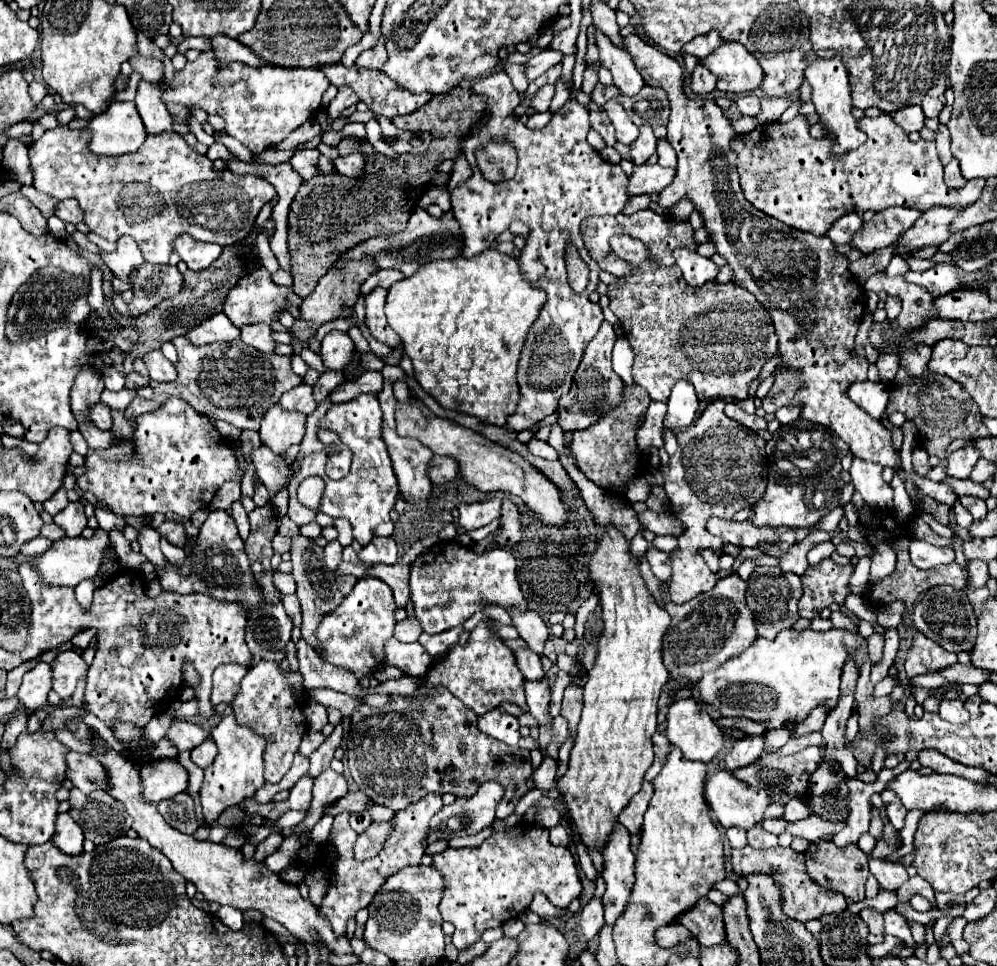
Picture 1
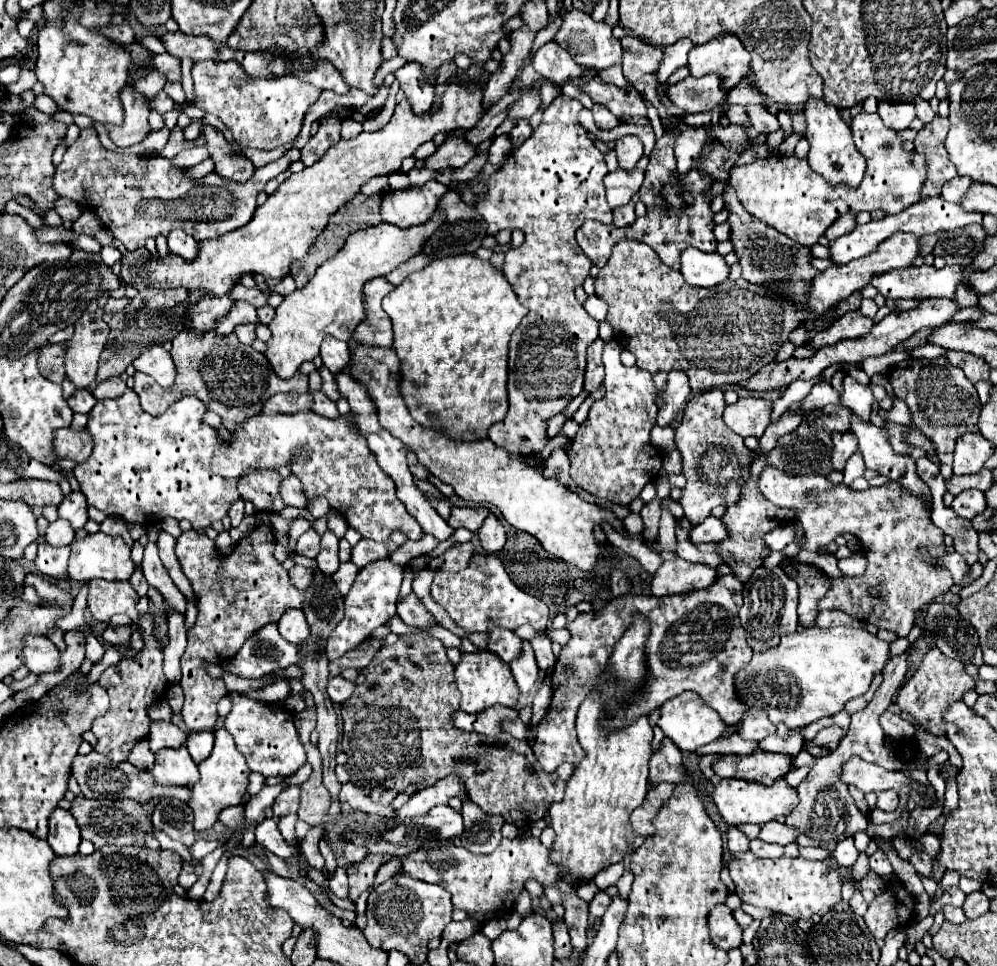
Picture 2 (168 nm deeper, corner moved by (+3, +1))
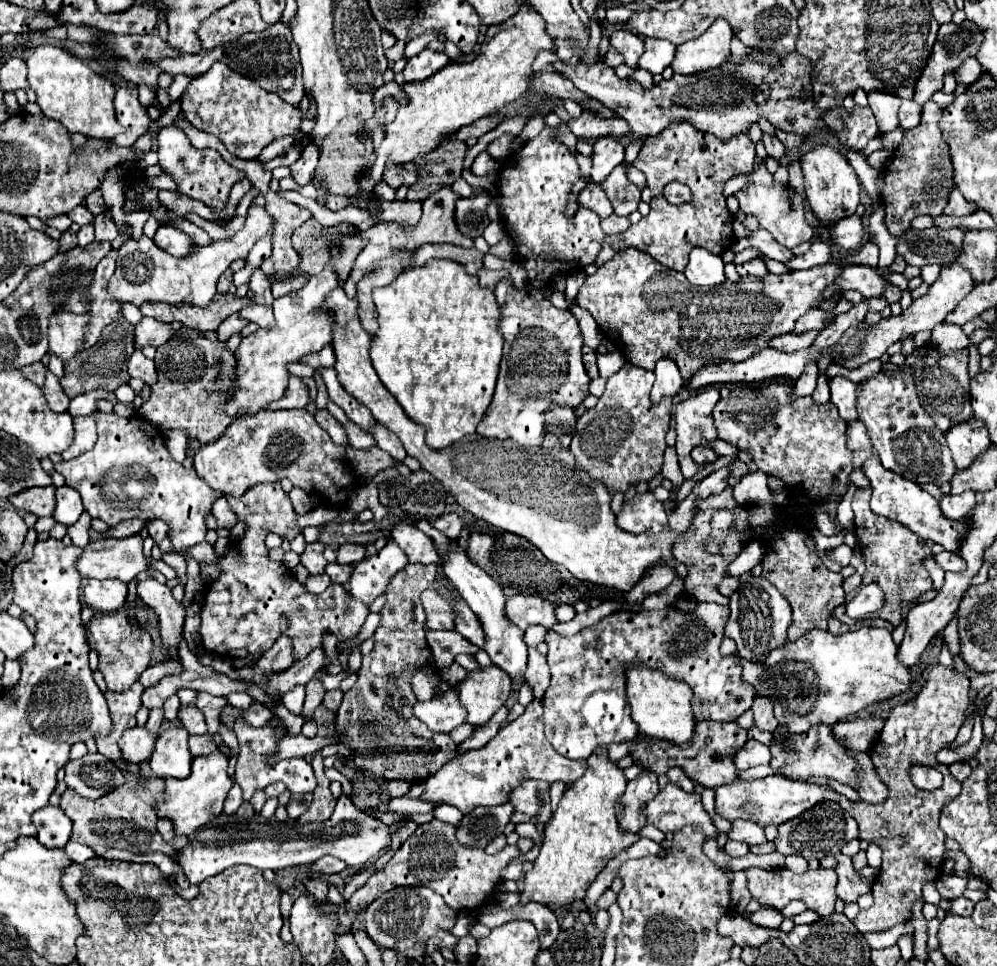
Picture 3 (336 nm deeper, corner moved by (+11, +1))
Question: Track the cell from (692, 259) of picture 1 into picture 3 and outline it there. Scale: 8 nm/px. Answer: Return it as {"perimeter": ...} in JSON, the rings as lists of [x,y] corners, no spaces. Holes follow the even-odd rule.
{"perimeter":[[[694,247],[694,251],[690,251],[690,261],[684,269],[684,275],[692,285],[714,287],[726,279],[724,261],[720,255]]]}

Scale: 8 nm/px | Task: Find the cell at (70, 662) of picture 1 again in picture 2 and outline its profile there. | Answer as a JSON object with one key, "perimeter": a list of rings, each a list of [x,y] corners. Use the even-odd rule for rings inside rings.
{"perimeter":[[[26,635],[26,639],[22,639],[22,661],[32,673],[40,675],[40,673],[56,671],[58,657],[60,657],[60,651],[48,637]]]}

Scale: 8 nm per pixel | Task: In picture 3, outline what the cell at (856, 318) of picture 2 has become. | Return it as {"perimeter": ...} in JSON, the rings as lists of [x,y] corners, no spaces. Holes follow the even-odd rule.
{"perimeter":[[[806,331],[802,335],[784,335],[784,337],[778,337],[774,339],[774,343],[770,343],[774,349],[778,351],[784,351],[784,353],[794,353],[794,351],[800,351],[800,349],[806,349],[810,347],[818,337],[818,331]]]}

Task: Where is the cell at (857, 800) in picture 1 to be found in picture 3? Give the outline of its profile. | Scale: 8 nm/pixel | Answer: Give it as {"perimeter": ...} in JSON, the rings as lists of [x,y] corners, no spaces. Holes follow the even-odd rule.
{"perimeter":[[[836,853],[836,873],[838,873],[838,897],[842,901],[856,901],[860,895],[870,893],[872,883],[866,877],[860,877],[854,867],[852,859],[844,853]]]}

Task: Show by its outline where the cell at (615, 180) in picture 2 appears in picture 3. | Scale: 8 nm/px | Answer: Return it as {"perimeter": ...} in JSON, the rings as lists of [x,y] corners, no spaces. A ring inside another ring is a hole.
{"perimeter":[[[588,183],[580,195],[578,195],[578,201],[584,205],[584,207],[590,207],[594,213],[598,213],[602,219],[608,217],[614,209],[612,209],[612,203],[606,195],[606,191],[598,185],[598,183]]]}

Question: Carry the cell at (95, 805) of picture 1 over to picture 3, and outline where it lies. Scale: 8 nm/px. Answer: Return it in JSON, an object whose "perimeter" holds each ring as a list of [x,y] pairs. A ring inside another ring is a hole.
{"perimeter":[[[150,777],[146,787],[134,787],[134,783],[126,783],[126,787],[118,787],[118,791],[112,791],[110,795],[90,801],[80,795],[76,795],[72,789],[66,789],[60,799],[60,809],[72,819],[72,841],[88,845],[96,855],[102,855],[106,849],[126,849],[138,855],[162,851],[168,857],[174,857],[174,847],[164,843],[164,839],[158,835],[154,823],[156,823],[156,807],[154,801],[164,801],[164,779]]]}

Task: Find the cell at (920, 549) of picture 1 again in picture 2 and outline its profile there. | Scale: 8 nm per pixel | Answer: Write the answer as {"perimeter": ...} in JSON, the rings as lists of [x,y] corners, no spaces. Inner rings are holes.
{"perimeter":[[[948,551],[944,557],[940,557],[940,559],[938,559],[938,563],[940,563],[942,567],[950,569],[950,571],[952,571],[954,581],[960,585],[960,581],[964,579],[964,575],[966,575],[966,571],[968,571],[966,561],[964,561],[956,551]]]}

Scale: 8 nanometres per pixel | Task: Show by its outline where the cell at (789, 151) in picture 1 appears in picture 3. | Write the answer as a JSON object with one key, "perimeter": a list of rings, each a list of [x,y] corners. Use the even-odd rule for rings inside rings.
{"perimeter":[[[774,181],[770,187],[756,185],[756,183],[748,183],[740,191],[736,191],[734,195],[736,195],[738,203],[740,203],[740,209],[746,215],[754,215],[758,219],[760,227],[766,229],[766,231],[770,231],[772,237],[780,245],[784,245],[788,249],[794,249],[800,243],[810,241],[816,235],[816,227],[808,225],[808,221],[806,221],[806,211],[804,211],[806,197],[802,193],[798,193],[790,183]]]}

